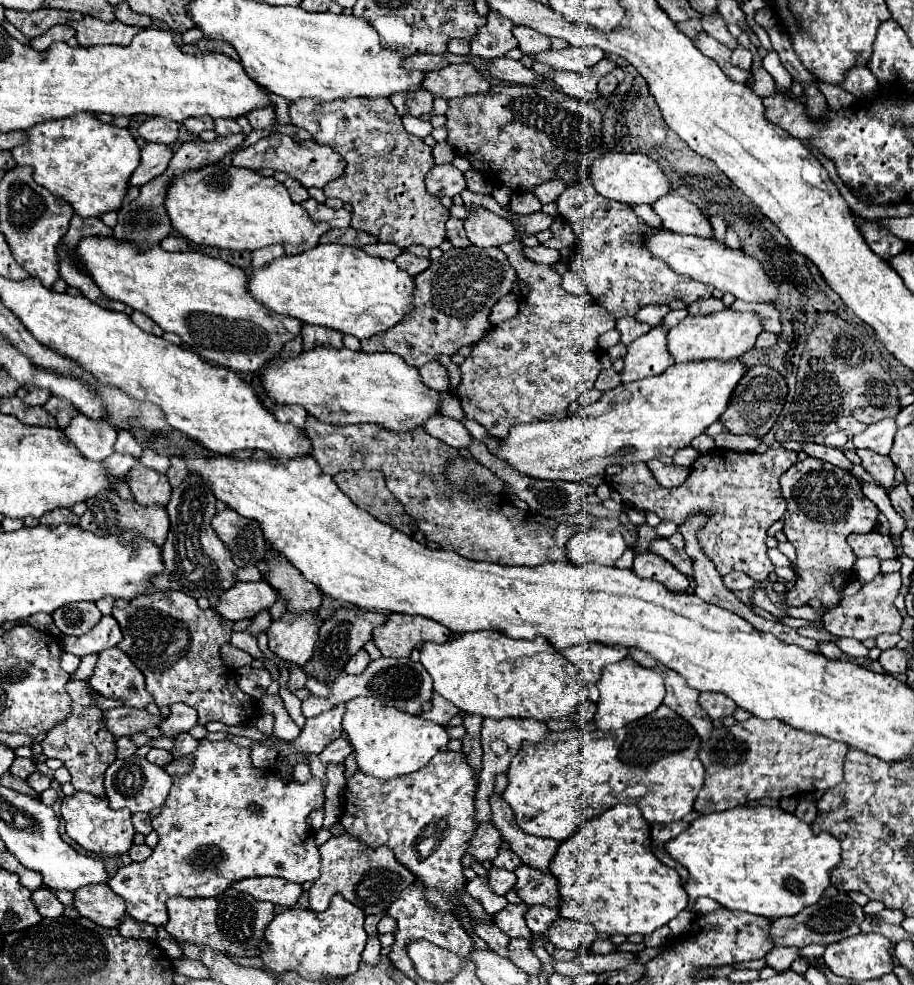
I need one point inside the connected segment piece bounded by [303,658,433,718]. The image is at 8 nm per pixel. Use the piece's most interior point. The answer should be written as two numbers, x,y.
402,683

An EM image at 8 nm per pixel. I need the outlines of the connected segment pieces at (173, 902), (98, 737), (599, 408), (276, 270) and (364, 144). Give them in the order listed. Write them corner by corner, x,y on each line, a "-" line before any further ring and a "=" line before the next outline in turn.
235,888
225,890
221,896
215,898
169,898
167,900
167,912
169,912
169,922
165,930
175,938
179,944
195,944
201,948
211,948
219,950
227,956
237,956
237,958
251,958
259,954
259,942
263,940
263,932
273,920
271,902
261,902
255,900
249,894
237,892
=
69,680
65,688
73,700
71,712
61,724
57,724
55,728
51,728
47,732
45,740
41,742
43,754
47,758
63,760
65,768
71,774
71,784
75,790
89,792
97,798
105,798
105,784
103,784
105,776
103,774
117,760
115,738
101,722
101,710
93,704
93,700
89,696
89,686
83,680
=
739,360
673,364
659,376
629,382
627,386
621,384
613,390
603,392
603,396
597,402
581,406
581,410
569,418
513,426
509,436
501,440
501,446
495,452
495,456
523,476
539,480
567,480
567,482
581,482
587,476
605,476
605,468
609,464
621,466
625,462
631,464
631,462
647,462
651,458
661,456
673,456
679,448
689,446
695,436
703,434
705,428
723,414
729,396
737,386
739,378
745,374
745,370
747,368
=
319,244
299,256
281,256
273,262
253,268
247,272
247,290
249,294
267,310
283,316
297,318
305,324
317,324
327,326
333,330
339,330
343,334
353,334
359,340
373,336
377,332
383,332
391,326
395,326
411,308
413,298
413,278
399,270
395,262
375,258
365,254
361,248
341,246
341,244
=
299,98
289,104
289,118
293,126
305,128
315,142
331,146
345,158
345,172
337,180
331,180
323,192
329,198
339,198
353,206
351,226
355,230
367,232
379,242
391,242
401,250
407,250
413,244
421,244
431,250
445,240
445,222
449,220
449,210
441,206
439,198
425,190
425,174
435,166
433,148
421,138
405,132
401,118
389,98
341,98
331,102

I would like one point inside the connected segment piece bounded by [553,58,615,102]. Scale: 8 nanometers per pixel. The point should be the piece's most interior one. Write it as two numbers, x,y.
583,85

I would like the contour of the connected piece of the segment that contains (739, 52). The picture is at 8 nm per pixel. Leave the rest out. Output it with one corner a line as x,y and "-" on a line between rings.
739,46
737,50
733,50
733,56
731,56
731,62
743,70
751,70
751,52
743,46

